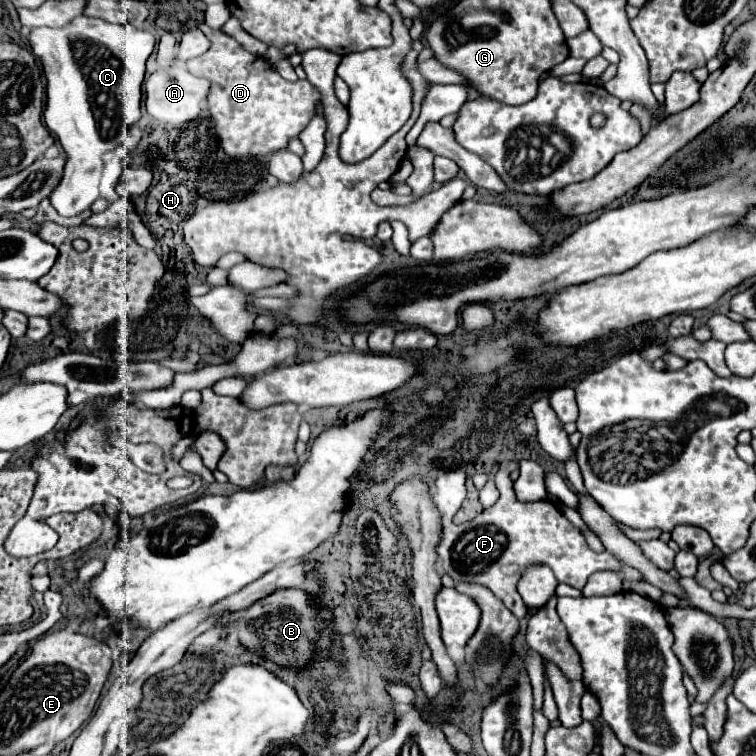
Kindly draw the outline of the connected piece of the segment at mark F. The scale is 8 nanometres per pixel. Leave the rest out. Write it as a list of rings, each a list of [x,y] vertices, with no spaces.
[[[504,462],[494,476],[500,498],[494,506],[480,512],[474,520],[464,524],[454,524],[452,518],[460,510],[466,497],[466,474],[463,470],[441,472],[436,478],[432,502],[440,512],[442,536],[436,546],[440,560],[444,560],[444,572],[452,576],[454,582],[476,582],[490,588],[504,606],[516,616],[526,614],[524,600],[516,592],[516,582],[522,570],[534,562],[548,564],[554,576],[564,584],[574,588],[584,588],[588,576],[598,570],[618,570],[620,564],[610,556],[610,552],[596,554],[588,548],[584,536],[566,520],[566,516],[548,500],[520,502],[514,494],[510,470],[518,468],[518,462]]]

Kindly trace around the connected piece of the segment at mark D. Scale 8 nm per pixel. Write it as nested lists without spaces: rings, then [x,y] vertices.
[[[200,24],[200,30],[212,46],[206,54],[188,60],[186,68],[190,74],[210,82],[208,112],[224,152],[230,158],[242,158],[264,156],[286,148],[288,140],[296,138],[310,122],[316,102],[320,100],[318,92],[306,80],[284,80],[262,56],[250,54],[222,30],[212,30],[206,24]]]

